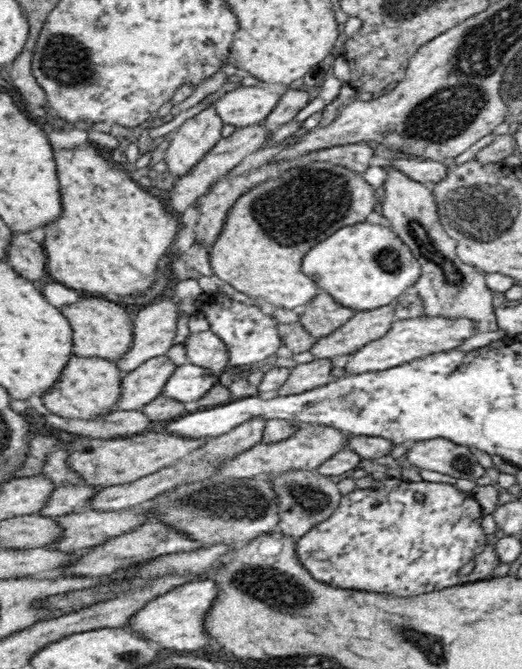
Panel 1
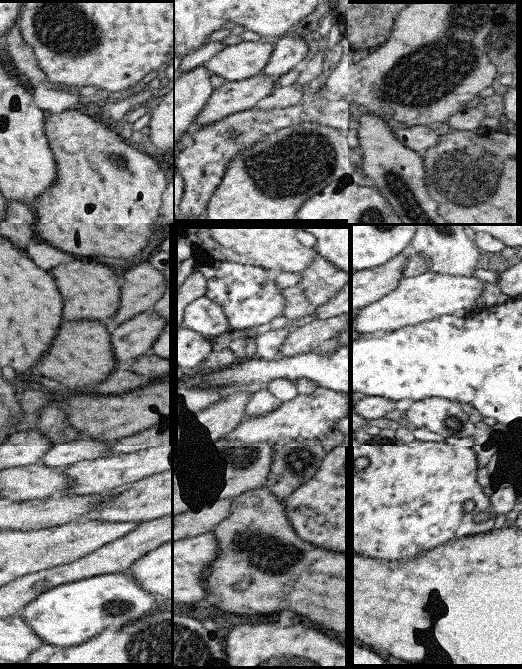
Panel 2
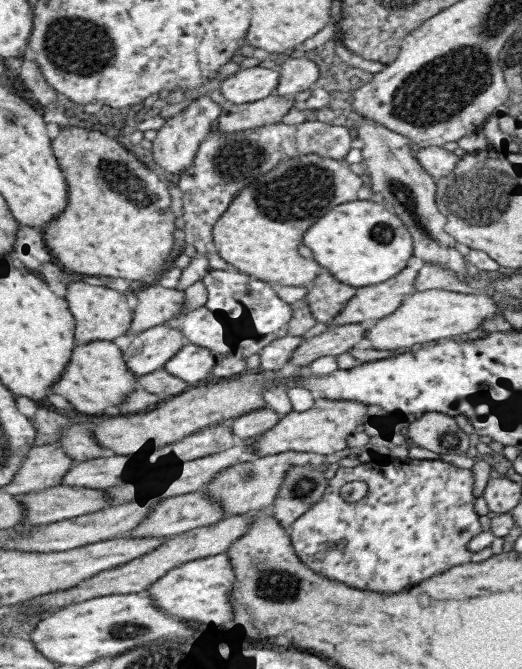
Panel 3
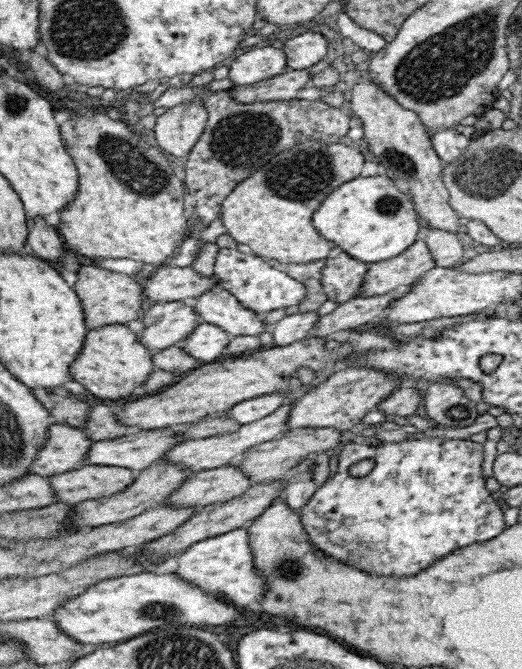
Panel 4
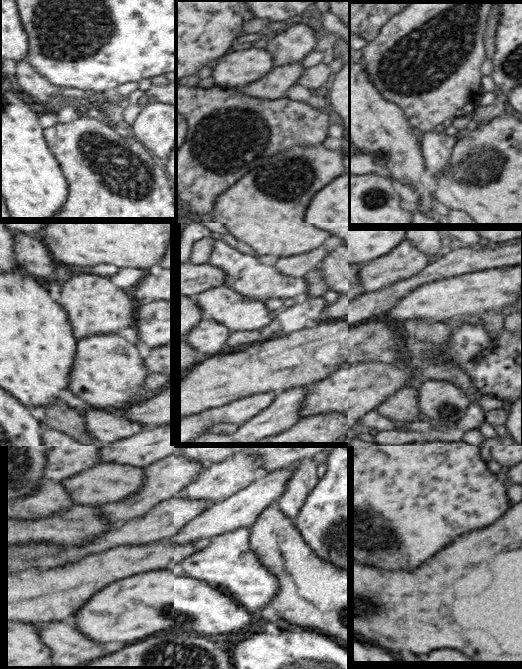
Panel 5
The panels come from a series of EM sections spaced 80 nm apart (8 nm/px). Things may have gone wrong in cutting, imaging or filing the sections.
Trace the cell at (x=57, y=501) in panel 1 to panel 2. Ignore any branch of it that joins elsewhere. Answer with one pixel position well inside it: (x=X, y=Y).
(x=65, y=451)

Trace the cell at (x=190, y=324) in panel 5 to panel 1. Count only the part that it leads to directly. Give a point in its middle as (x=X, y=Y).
(x=139, y=388)

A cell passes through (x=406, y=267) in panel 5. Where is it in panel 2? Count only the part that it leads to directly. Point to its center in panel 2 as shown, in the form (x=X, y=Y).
(x=363, y=287)

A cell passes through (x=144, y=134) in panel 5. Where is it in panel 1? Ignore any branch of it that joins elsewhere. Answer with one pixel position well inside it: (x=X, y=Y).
(x=194, y=139)

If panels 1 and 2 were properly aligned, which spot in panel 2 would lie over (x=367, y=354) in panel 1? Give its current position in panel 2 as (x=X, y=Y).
(x=360, y=315)

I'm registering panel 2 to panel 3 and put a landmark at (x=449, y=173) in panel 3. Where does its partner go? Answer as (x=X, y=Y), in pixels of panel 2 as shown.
(x=439, y=155)

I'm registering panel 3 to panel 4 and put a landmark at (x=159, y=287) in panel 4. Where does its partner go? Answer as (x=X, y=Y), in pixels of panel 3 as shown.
(x=152, y=308)

